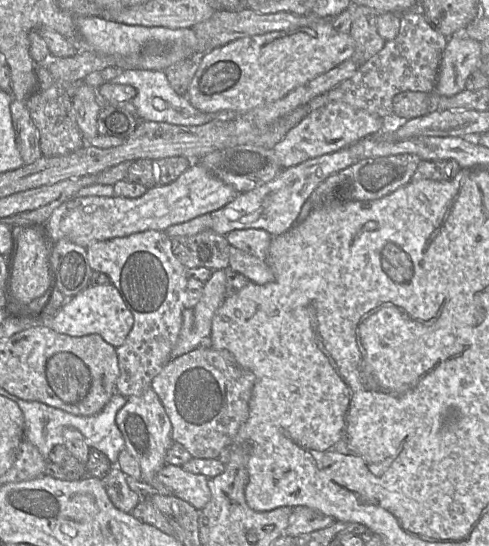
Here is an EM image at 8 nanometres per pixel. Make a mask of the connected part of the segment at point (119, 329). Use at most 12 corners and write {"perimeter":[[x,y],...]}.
{"perimeter":[[111,282],[67,299],[48,326],[124,343],[132,313]]}

